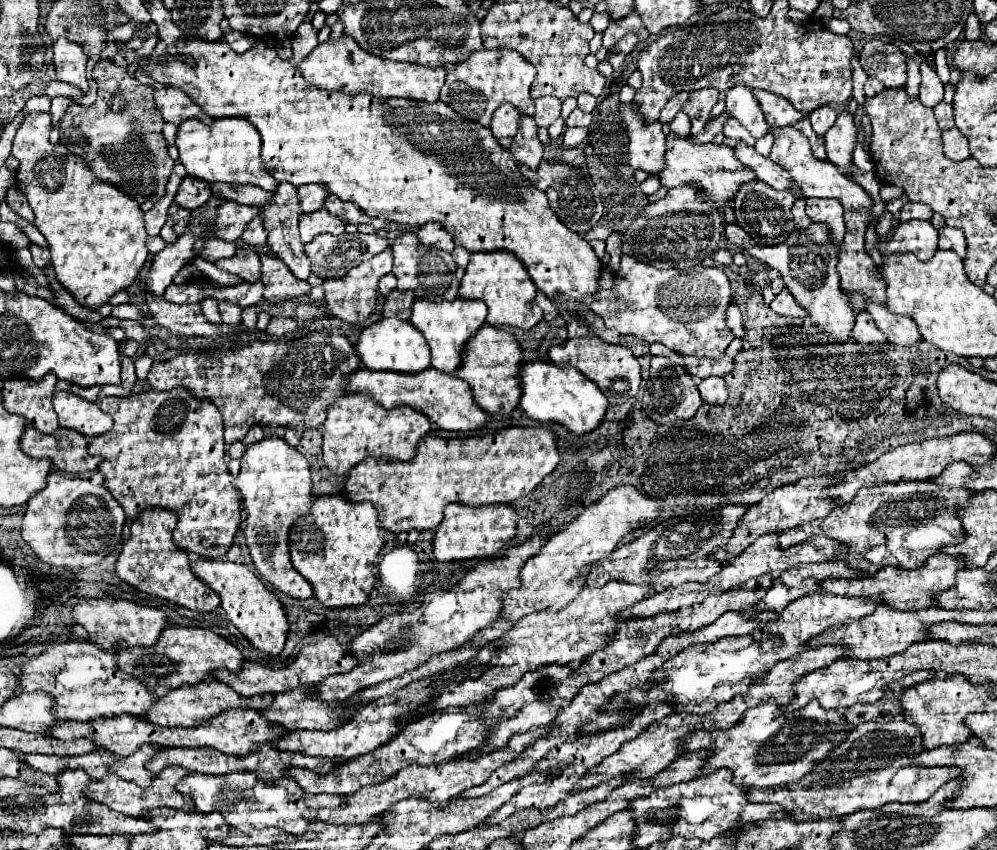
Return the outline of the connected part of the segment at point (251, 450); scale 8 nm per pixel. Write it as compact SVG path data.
M265 437L257 443L251 443L241 457L241 471L237 475L235 487L241 493L243 509L247 513L247 529L245 539L251 551L251 559L259 571L259 575L269 581L275 589L297 597L309 599L313 597L313 587L305 577L301 577L291 561L287 547L289 527L311 507L311 471L307 459L291 447L281 437Z

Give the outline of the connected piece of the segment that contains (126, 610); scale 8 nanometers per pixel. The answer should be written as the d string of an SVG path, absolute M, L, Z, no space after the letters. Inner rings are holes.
M83 599L73 607L73 619L75 623L83 625L89 641L95 643L101 649L109 651L121 651L129 647L153 647L157 643L157 637L161 637L161 631L171 625L167 621L167 615L161 609L139 605L135 601L125 599Z

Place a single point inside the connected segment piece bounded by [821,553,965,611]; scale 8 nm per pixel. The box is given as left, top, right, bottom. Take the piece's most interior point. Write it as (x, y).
(903, 590)

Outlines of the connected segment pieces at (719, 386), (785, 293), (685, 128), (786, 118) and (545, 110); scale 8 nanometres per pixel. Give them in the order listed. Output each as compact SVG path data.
M707 377L699 381L699 393L705 403L723 405L727 401L727 387L723 377Z
M783 289L779 295L775 295L771 309L779 315L791 315L791 317L805 317L807 311L795 301L795 297L789 293L789 289Z
M679 111L679 113L677 113L677 117L671 121L671 131L681 133L681 135L689 135L689 129L691 129L689 117L687 117L683 111Z
M755 91L755 95L771 127L787 127L787 125L795 125L805 119L805 115L797 113L797 109L793 109L793 105L785 101L785 97L773 95L769 91Z
M541 97L535 99L535 123L537 127L549 127L553 121L561 117L561 101L555 97Z

